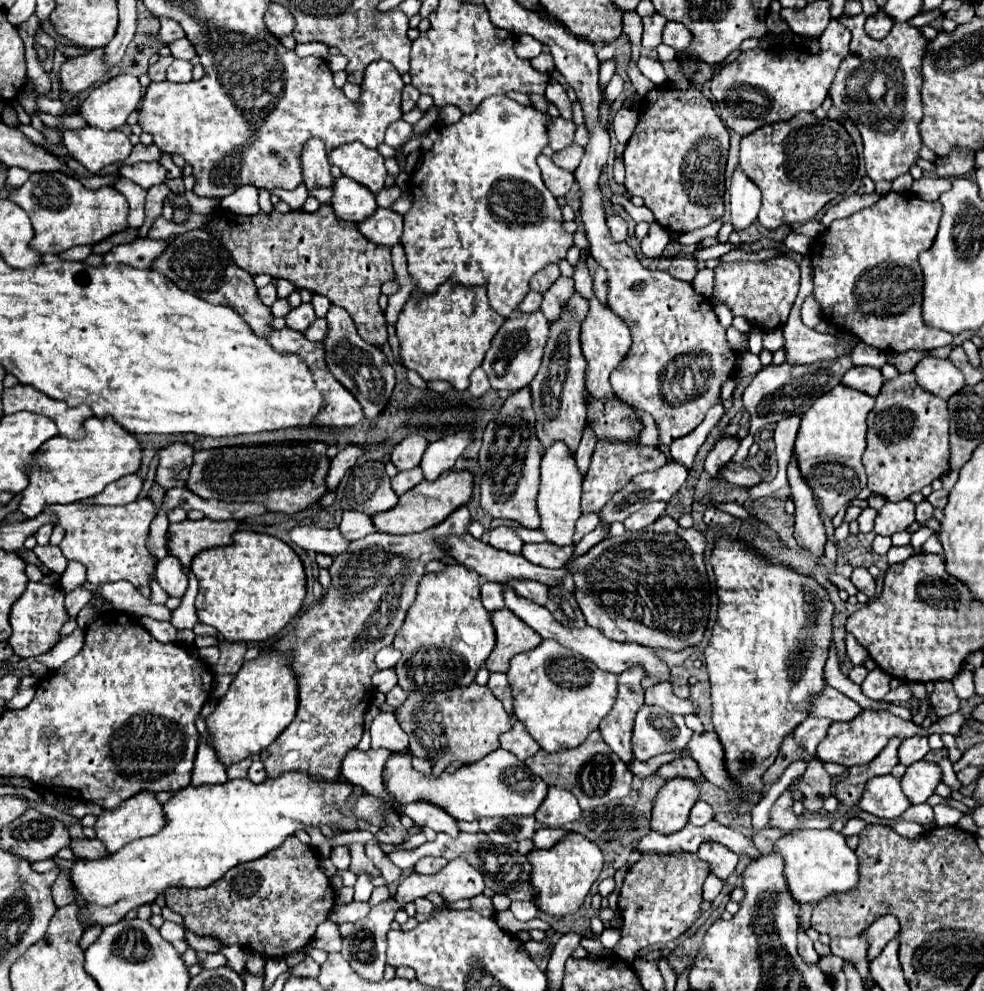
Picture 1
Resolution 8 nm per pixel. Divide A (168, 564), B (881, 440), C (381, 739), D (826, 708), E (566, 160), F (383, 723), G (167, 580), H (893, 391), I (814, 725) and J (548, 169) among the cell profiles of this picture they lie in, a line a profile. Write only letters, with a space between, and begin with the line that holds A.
A G
B H
C F
D
E
I
J

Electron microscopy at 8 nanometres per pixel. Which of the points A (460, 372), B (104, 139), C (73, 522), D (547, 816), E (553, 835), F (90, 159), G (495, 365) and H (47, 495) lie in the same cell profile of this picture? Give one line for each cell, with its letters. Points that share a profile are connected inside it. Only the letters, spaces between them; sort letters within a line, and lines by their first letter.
A
B F
C
D
E
G
H

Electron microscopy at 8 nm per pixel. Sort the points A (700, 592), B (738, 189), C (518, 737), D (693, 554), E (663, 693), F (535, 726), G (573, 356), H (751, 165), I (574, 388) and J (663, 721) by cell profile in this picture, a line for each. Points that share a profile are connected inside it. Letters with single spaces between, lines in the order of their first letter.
A D
B
C
E
F
G I
H
J

